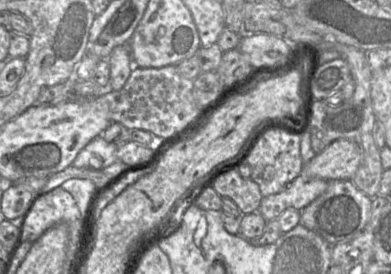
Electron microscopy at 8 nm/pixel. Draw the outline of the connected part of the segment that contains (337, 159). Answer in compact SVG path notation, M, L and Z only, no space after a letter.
M336 140L305 163L300 175L324 180L352 180L361 159L361 149L355 142Z

